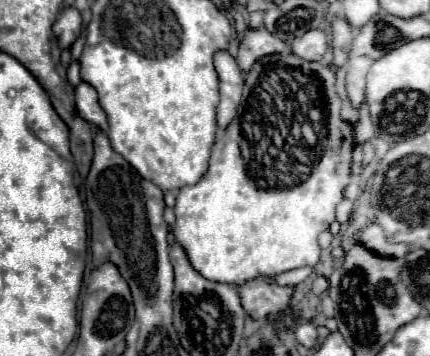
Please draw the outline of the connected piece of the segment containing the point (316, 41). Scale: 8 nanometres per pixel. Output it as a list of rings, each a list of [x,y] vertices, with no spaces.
[[[322,30],[306,32],[304,36],[300,36],[300,40],[294,40],[290,44],[290,52],[302,60],[308,60],[308,62],[310,60],[322,60],[326,48],[328,48],[326,34]]]

